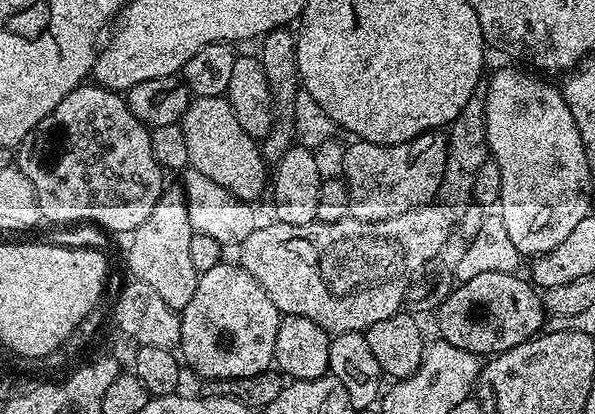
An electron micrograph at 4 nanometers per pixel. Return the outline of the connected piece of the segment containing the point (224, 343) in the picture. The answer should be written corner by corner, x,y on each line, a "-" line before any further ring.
238,262
213,265
213,269
200,274
197,290
179,317
182,362
204,380
253,377
272,366
280,318
269,293

